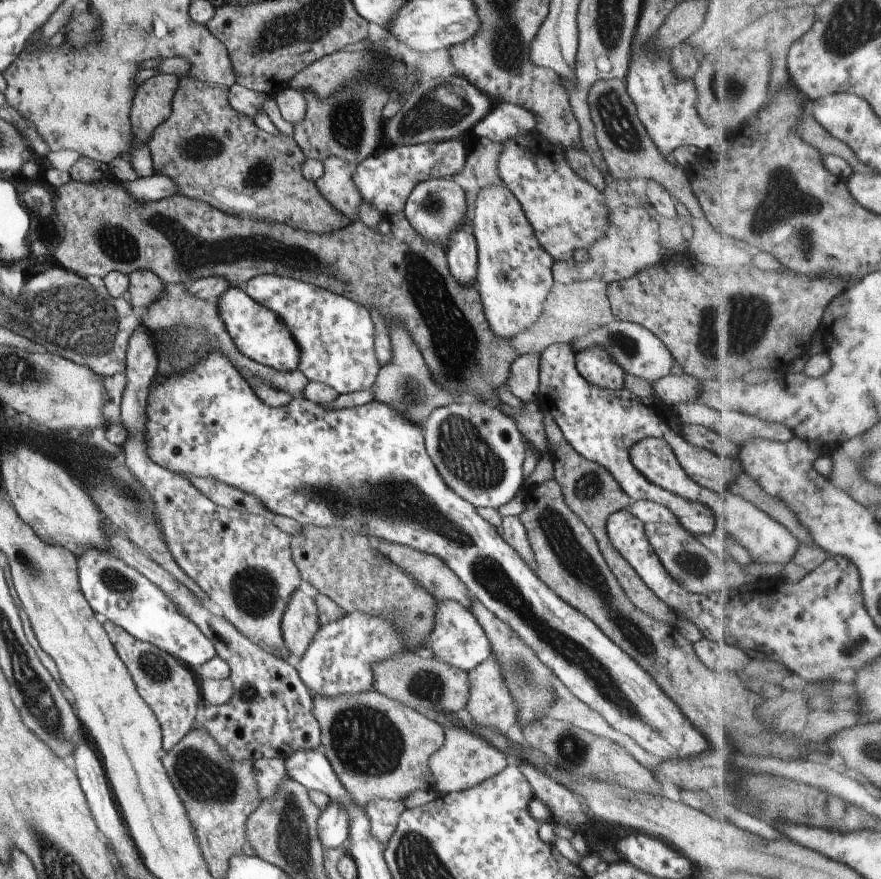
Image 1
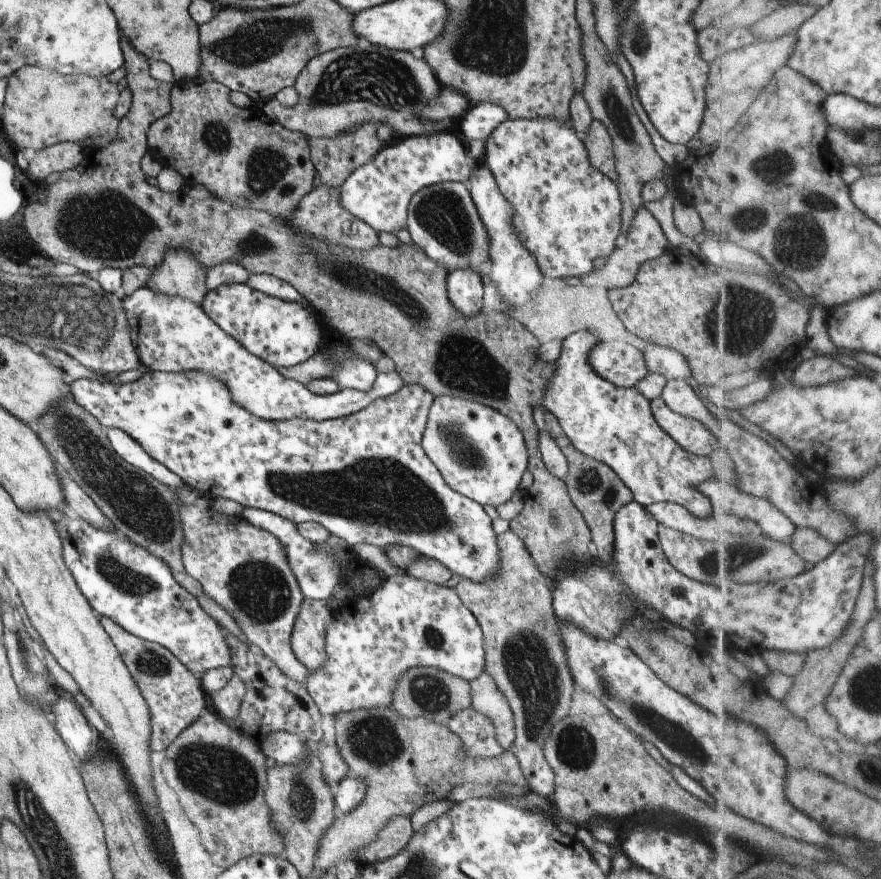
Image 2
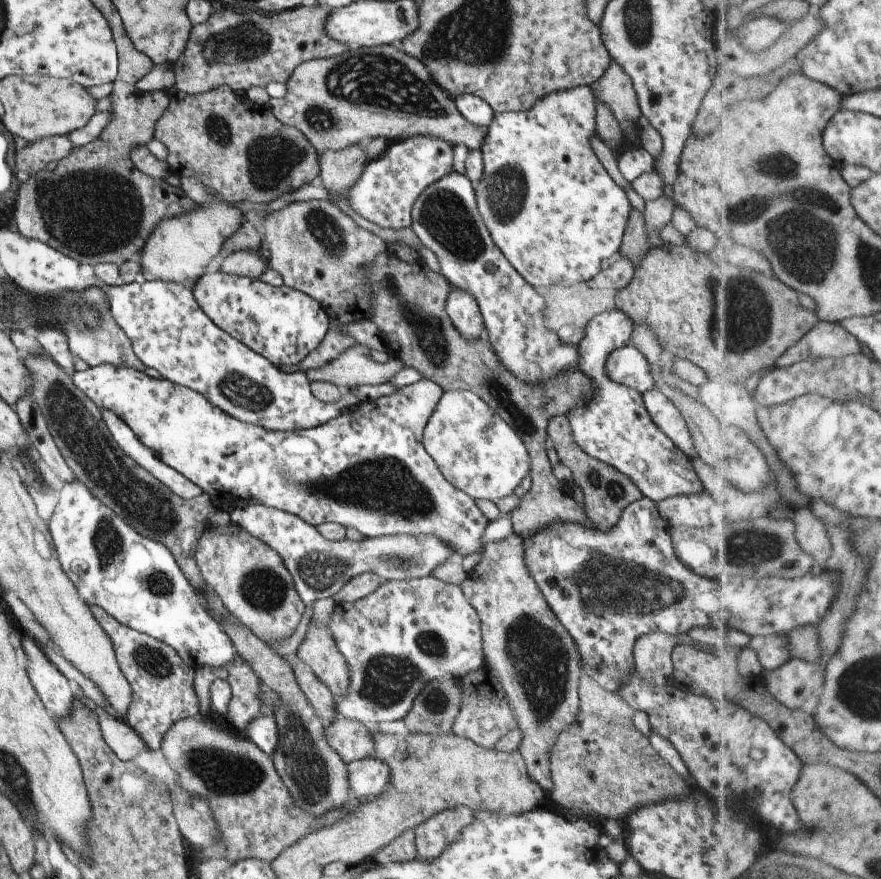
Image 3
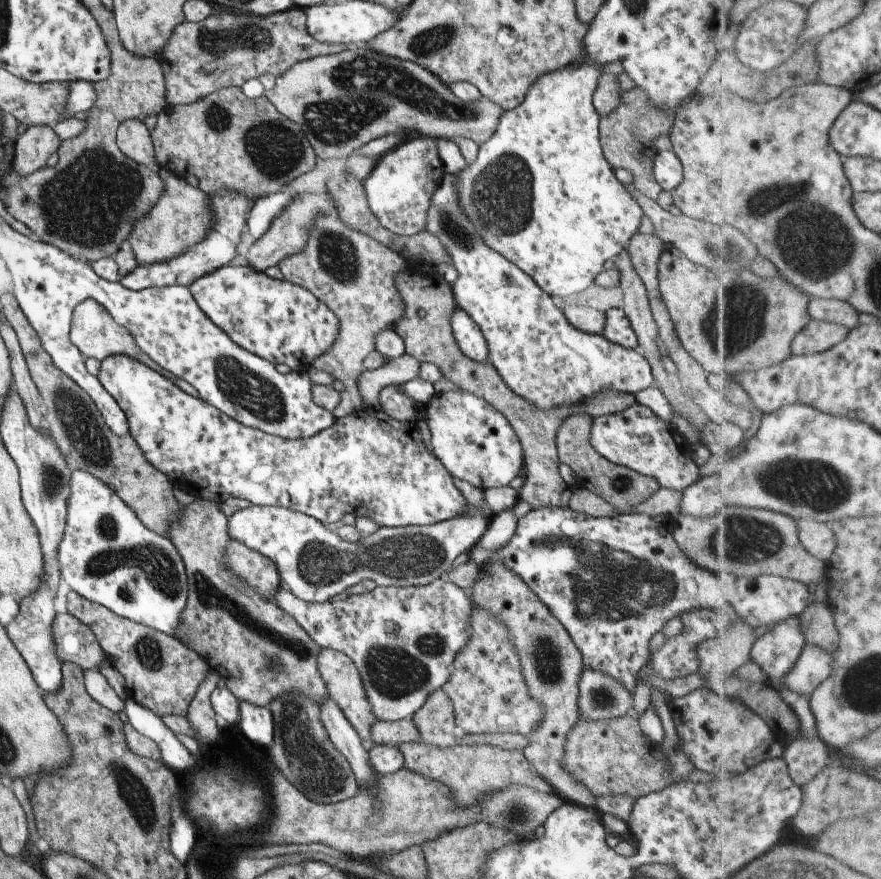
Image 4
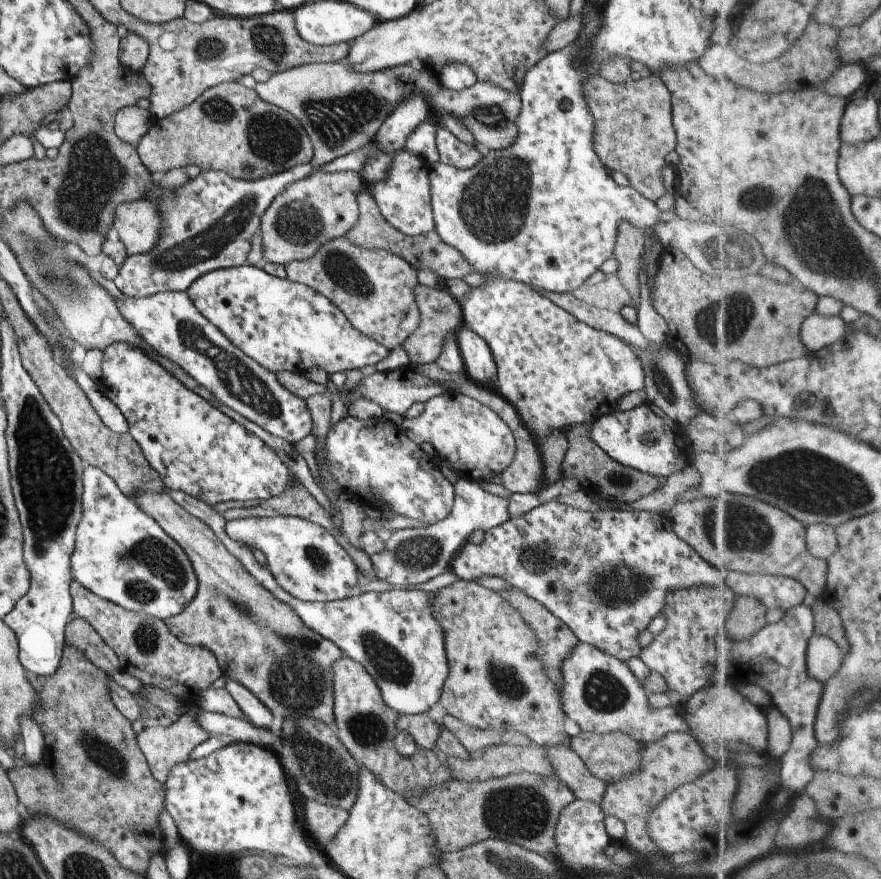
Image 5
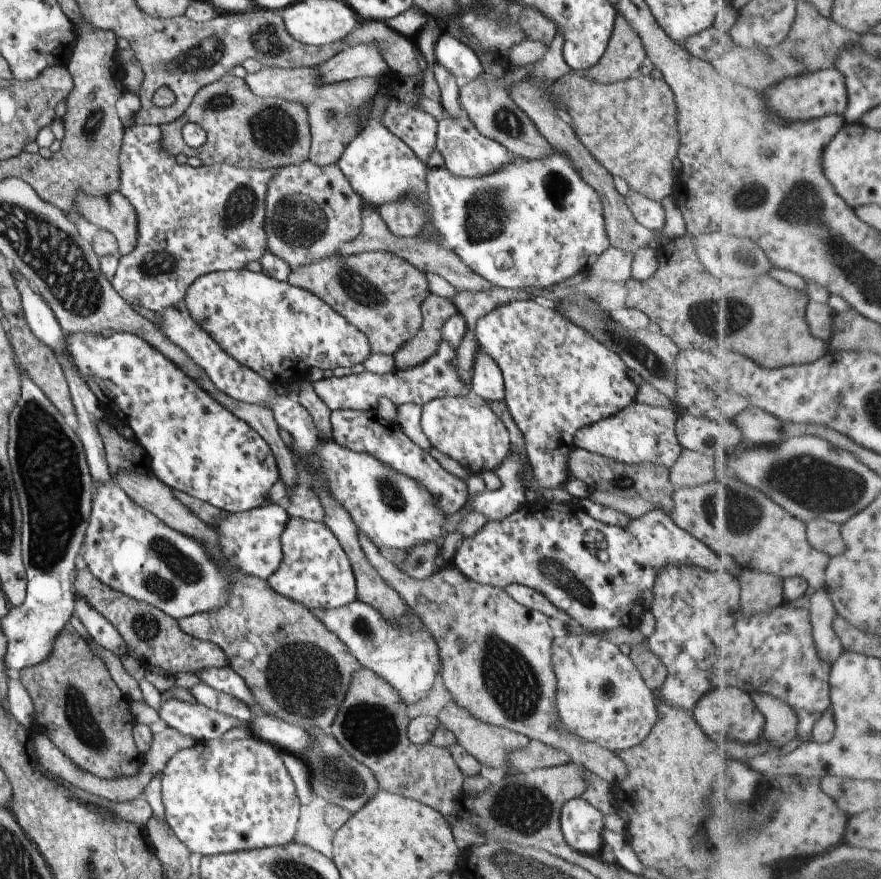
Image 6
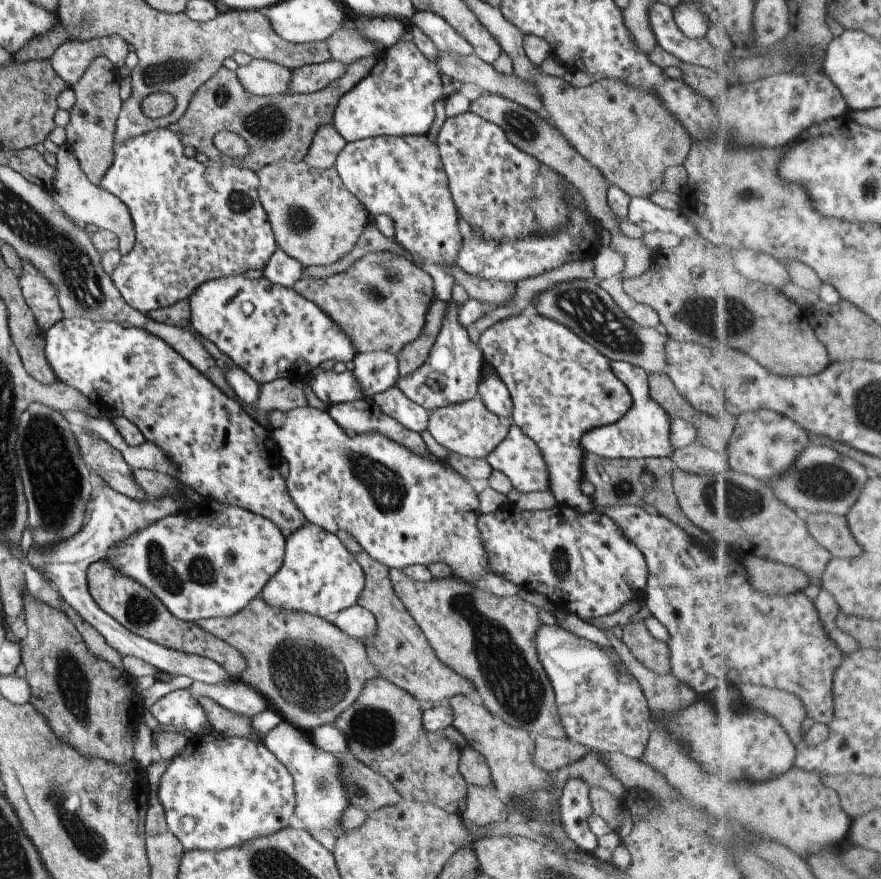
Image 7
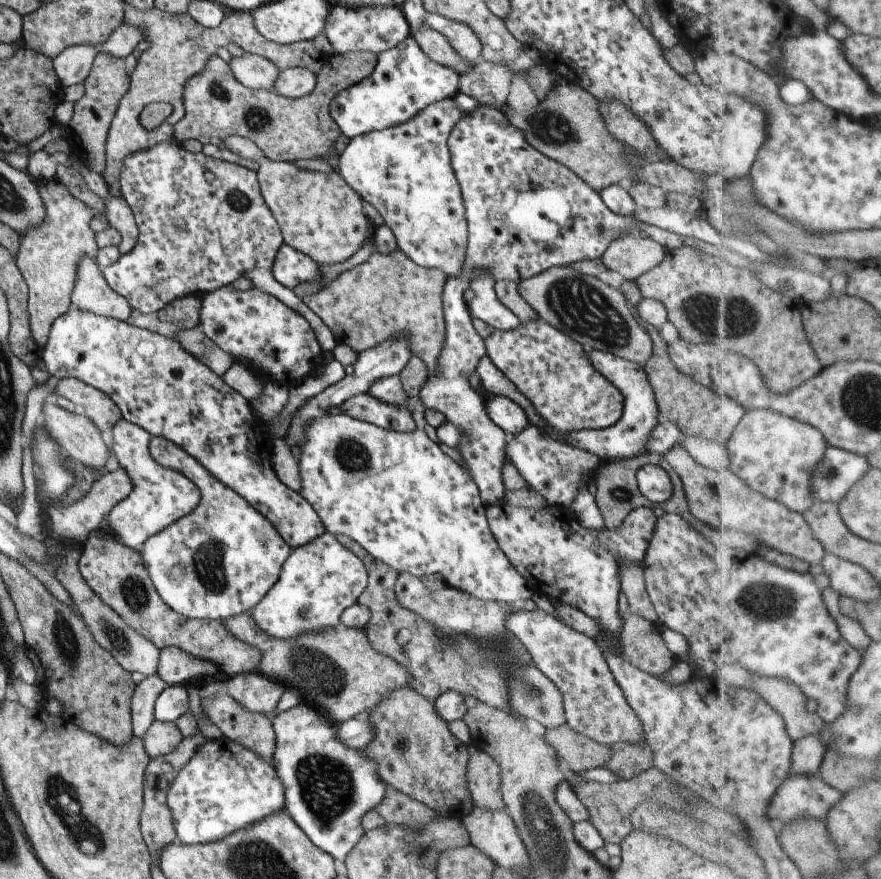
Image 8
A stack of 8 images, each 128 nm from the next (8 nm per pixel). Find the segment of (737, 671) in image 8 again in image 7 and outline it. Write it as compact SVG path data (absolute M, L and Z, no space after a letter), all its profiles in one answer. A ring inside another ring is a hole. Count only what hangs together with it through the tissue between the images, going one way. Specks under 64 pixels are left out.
M741 684L739 692L746 702L777 718L797 746L803 743L803 722L807 720L808 710L797 694L759 684Z

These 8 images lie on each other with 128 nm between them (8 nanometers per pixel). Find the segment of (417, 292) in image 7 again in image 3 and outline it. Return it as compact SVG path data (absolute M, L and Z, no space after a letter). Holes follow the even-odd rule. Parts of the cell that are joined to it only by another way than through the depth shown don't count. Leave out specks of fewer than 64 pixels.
M328 200L293 202L261 220L257 218L255 224L259 224L265 234L263 247L267 250L268 267L277 271L283 285L310 296L327 314L328 329L323 340L299 362L299 368L302 371L319 368L359 344L353 336L347 336L343 328L369 318L369 284L363 276L363 268L371 264L377 254L388 251L386 243L357 226Z

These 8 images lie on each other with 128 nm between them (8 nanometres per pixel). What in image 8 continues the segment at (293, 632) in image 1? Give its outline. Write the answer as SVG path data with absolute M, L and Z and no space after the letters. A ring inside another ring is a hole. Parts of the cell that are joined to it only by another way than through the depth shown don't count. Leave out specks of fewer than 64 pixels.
M409 687L391 690L387 698L375 704L364 715L373 728L373 740L363 749L365 758L375 762L375 772L385 786L409 796L437 813L449 817L462 818L472 809L471 795L465 780L467 770L468 749L453 734L449 732L447 724L437 716L433 702L423 698Z

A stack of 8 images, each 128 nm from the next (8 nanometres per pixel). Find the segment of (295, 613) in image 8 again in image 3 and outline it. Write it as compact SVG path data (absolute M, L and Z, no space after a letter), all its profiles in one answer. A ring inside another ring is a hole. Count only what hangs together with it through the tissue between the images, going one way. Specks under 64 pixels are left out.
M243 504L228 512L231 524L241 526L249 536L269 546L289 572L301 604L332 597L348 580L360 574L377 574L383 581L415 580L431 577L435 566L453 555L441 540L429 534L391 534L391 536L362 537L351 541L327 540L301 518L277 508L261 504Z

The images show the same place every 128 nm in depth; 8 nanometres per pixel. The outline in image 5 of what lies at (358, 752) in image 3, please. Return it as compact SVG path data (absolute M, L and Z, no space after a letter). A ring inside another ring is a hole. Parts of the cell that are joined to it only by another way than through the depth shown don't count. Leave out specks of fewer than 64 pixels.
M417 713L414 715L399 715L395 720L395 728L397 731L407 732L413 742L415 742L416 750L430 750L435 747L435 740L439 736L438 722L431 720L425 713Z

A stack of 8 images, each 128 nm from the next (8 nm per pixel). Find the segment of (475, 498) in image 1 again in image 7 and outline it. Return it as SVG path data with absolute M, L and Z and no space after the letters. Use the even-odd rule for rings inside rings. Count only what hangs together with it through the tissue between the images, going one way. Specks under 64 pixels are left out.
M477 395L461 404L449 404L443 408L435 408L433 412L428 413L428 416L426 430L433 440L445 450L461 454L471 460L488 458L493 448L500 444L508 432L509 423L491 414Z

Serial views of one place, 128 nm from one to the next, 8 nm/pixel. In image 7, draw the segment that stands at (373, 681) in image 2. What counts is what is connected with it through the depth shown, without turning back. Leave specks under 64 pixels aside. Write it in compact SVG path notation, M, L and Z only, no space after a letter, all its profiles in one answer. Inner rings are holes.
M357 603L344 608L330 618L330 621L341 632L345 632L347 636L351 636L355 640L361 640L363 644L366 643L367 638L371 638L375 634L375 617L367 608L363 608Z

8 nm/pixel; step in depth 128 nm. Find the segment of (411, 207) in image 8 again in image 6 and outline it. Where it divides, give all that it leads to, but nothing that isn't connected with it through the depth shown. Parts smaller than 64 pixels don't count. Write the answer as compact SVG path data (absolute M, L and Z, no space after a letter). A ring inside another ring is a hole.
M381 79L366 117L366 125L353 138L353 141L349 142L349 145L337 160L336 166L348 180L352 190L362 199L363 205L371 208L396 201L409 191L417 195L418 199L426 206L426 215L428 216L424 230L420 231L417 237L431 237L437 241L439 238L430 222L430 207L426 202L424 186L424 175L428 168L418 162L413 152L399 138L389 133L389 130L380 121L390 100L390 91L391 86L388 80Z

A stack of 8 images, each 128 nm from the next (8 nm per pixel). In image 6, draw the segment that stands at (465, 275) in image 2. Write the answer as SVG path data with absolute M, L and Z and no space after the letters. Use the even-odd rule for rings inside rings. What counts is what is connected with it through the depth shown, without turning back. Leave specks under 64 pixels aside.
M481 350L474 355L469 371L471 389L482 402L496 402L504 399L502 377L497 364Z

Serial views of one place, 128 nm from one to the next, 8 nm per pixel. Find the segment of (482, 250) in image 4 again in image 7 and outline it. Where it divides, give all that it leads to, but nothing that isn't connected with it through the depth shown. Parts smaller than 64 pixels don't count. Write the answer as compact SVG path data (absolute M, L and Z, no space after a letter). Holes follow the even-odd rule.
M517 314L509 318L500 319L488 326L478 338L479 348L484 362L493 366L495 374L507 387L513 410L509 421L514 423L541 452L547 470L547 488L551 490L557 503L565 503L573 508L577 514L591 514L592 497L583 495L579 485L583 480L581 462L583 452L579 446L581 434L595 427L613 424L621 418L631 406L630 392L611 372L610 360L589 346L571 330L562 324L543 318L538 314Z

